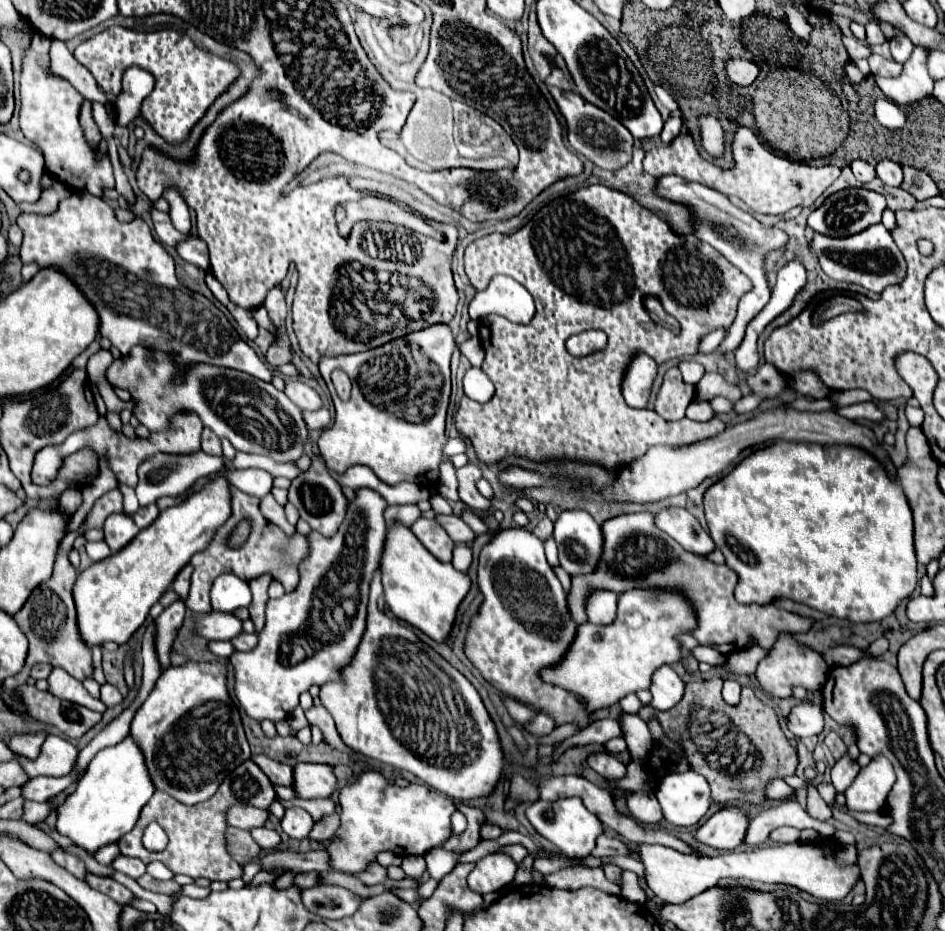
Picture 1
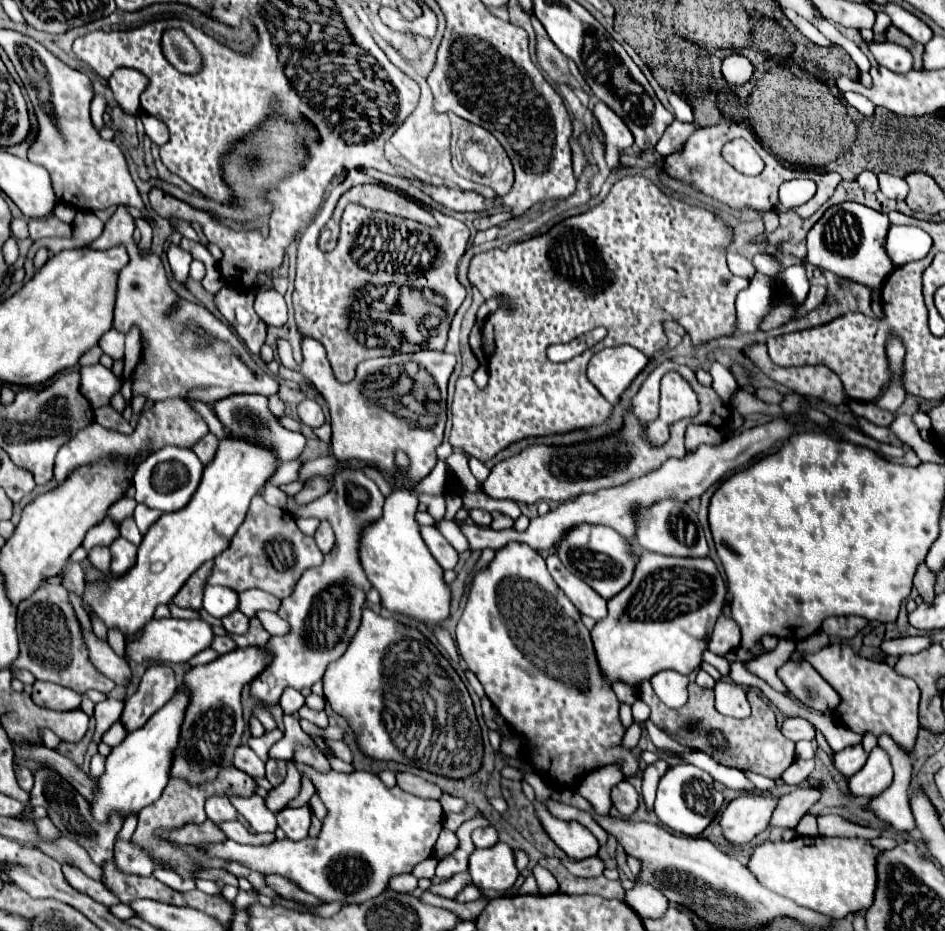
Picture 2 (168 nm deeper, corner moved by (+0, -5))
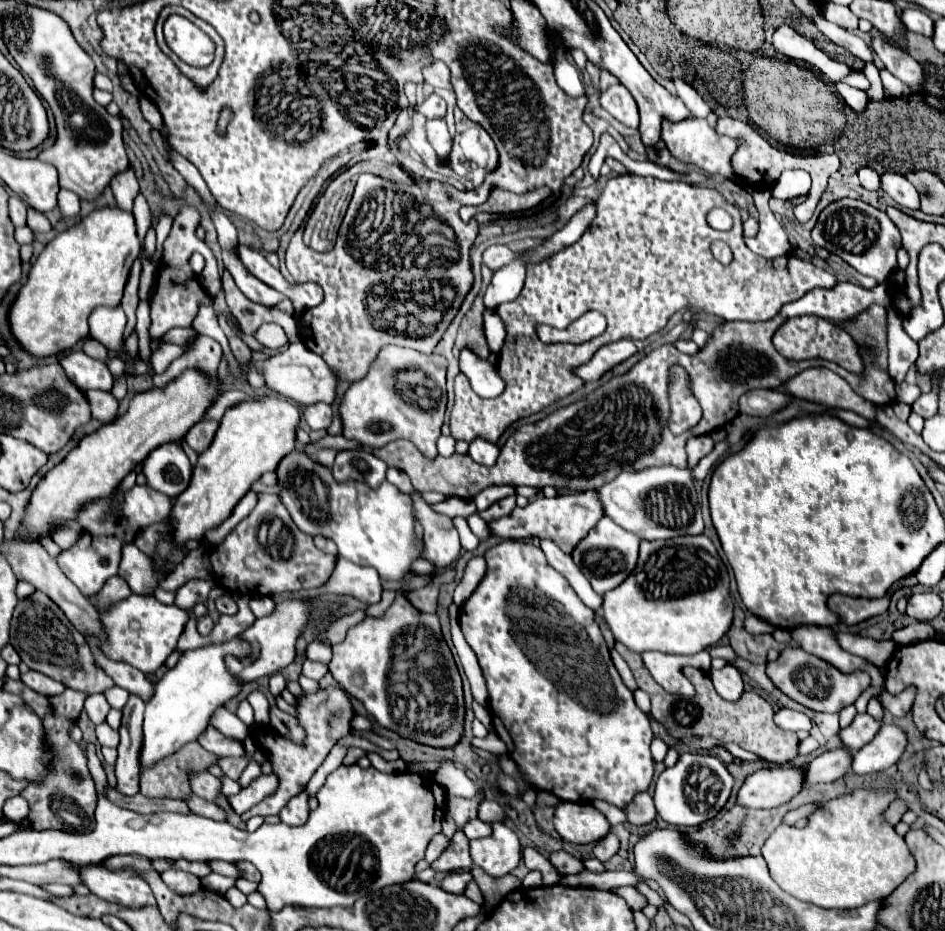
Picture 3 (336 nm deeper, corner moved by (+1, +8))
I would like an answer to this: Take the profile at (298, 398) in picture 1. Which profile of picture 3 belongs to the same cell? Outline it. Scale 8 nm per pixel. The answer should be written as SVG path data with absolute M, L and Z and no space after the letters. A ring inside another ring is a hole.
M312 403L304 407L302 411L306 423L316 431L316 429L328 429L330 419L332 419L332 409L326 403Z

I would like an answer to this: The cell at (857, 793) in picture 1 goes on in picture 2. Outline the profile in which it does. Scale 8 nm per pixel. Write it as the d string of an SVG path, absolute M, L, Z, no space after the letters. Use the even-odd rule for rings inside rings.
M875 746L865 766L851 776L849 790L851 794L869 798L869 794L881 794L883 790L887 790L891 782L893 782L893 768L889 754L883 748Z

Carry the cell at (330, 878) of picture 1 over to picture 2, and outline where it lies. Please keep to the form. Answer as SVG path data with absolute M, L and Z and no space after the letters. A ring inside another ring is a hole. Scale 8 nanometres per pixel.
M269 875L266 877L266 885L274 889L277 893L282 895L285 898L293 899L298 902L303 902L309 905L319 906L323 902L315 896L303 892L296 884L293 884L287 878L283 878L279 875Z

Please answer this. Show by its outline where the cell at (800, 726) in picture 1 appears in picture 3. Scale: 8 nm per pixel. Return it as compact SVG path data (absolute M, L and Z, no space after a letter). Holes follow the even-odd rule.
M780 709L776 715L774 715L774 721L778 727L786 729L786 731L810 731L812 727L812 721L808 715L800 713L800 711L792 711L792 709Z

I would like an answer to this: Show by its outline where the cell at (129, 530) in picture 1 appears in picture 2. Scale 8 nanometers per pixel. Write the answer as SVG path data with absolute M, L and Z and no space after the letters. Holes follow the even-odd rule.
M117 538L113 542L113 546L111 546L111 556L113 556L113 560L111 560L111 574L113 576L123 576L135 564L137 546L127 542L125 538Z

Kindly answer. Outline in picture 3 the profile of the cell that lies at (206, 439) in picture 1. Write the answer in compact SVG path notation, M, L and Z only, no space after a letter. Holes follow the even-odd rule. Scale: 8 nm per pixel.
M198 421L188 433L186 433L186 443L196 451L196 453L202 453L210 447L212 439L214 439L214 433L218 429L218 421Z

